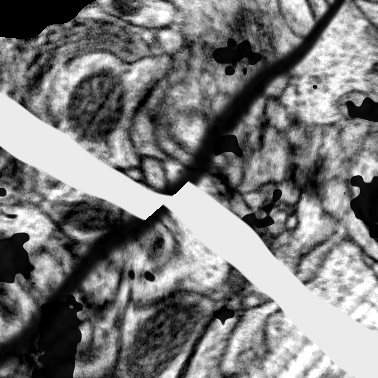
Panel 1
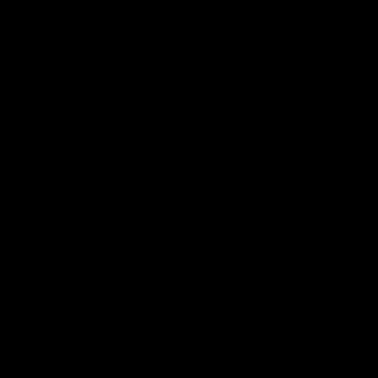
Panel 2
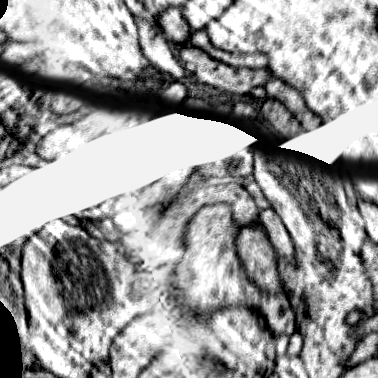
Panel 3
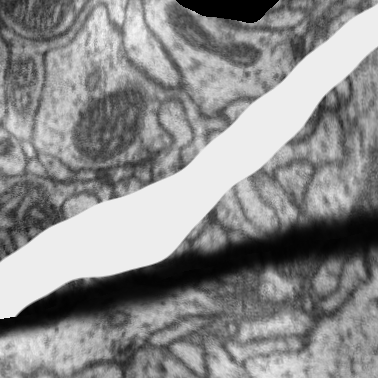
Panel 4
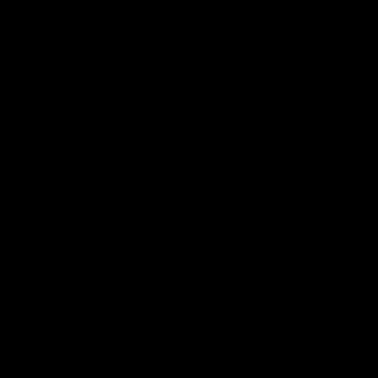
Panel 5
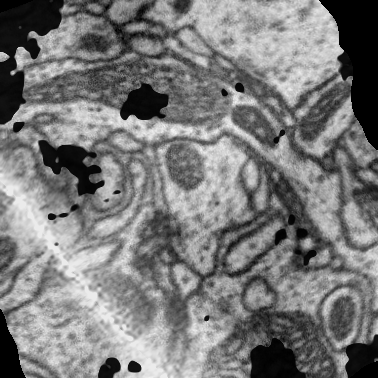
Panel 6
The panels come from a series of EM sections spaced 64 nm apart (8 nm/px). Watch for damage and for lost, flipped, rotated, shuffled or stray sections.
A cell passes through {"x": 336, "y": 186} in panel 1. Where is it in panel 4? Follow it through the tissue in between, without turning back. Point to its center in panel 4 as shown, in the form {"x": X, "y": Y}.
{"x": 191, "y": 355}

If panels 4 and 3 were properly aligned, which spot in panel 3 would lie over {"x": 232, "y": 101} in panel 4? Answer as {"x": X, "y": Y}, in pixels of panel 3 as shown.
{"x": 201, "y": 296}

